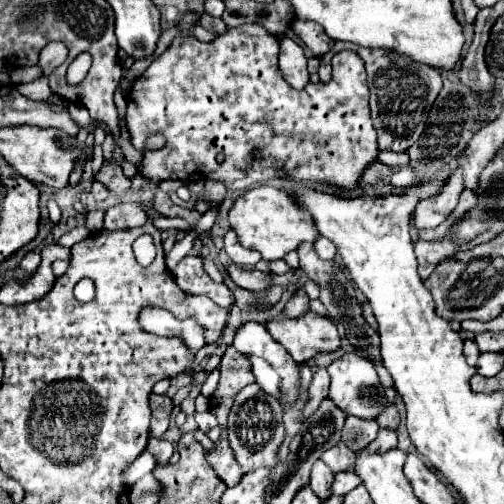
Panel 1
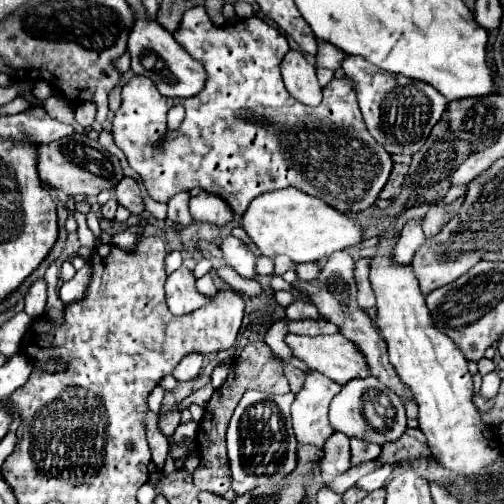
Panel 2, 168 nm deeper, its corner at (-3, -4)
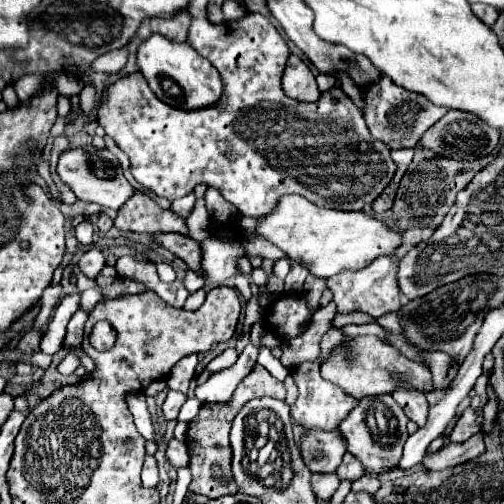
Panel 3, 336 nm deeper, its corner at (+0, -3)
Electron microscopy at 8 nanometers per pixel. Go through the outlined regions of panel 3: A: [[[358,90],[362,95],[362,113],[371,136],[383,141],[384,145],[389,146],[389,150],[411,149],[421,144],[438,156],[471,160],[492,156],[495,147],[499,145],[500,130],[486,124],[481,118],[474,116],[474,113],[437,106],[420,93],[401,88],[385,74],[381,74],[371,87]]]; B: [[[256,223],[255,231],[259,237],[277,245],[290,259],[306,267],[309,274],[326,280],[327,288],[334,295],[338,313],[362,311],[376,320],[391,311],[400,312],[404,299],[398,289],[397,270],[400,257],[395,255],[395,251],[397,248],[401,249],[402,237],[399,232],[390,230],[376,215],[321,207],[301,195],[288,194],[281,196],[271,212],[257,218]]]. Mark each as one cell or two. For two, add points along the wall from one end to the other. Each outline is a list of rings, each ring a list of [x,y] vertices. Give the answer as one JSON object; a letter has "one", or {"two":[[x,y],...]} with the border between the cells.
{"A":{"two":[[447,110],[420,137],[420,143]]},"B":{"two":[[394,253],[377,256],[363,267],[357,269],[344,269],[326,280]]}}

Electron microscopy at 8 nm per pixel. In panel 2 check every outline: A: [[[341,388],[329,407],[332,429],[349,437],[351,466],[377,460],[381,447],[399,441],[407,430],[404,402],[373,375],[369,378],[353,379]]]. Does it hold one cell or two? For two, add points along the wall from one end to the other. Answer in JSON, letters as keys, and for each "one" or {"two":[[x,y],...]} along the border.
{"A":{"two":[[349,438],[359,437],[375,442],[380,447]]}}

